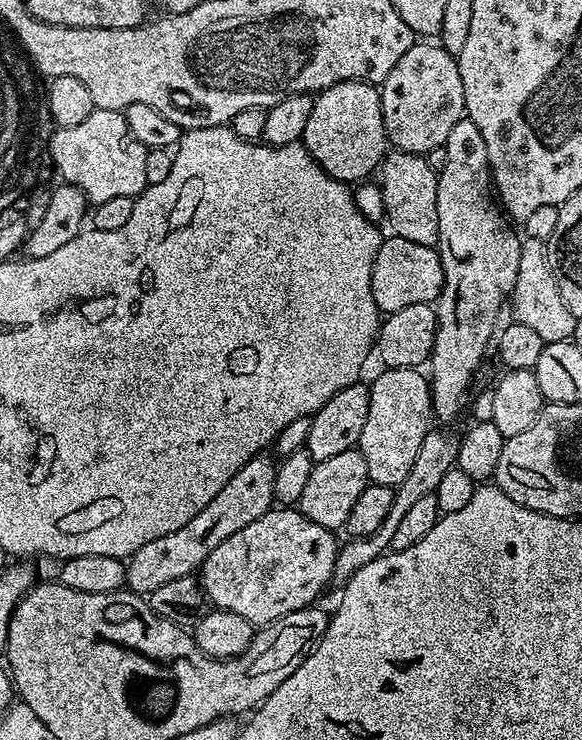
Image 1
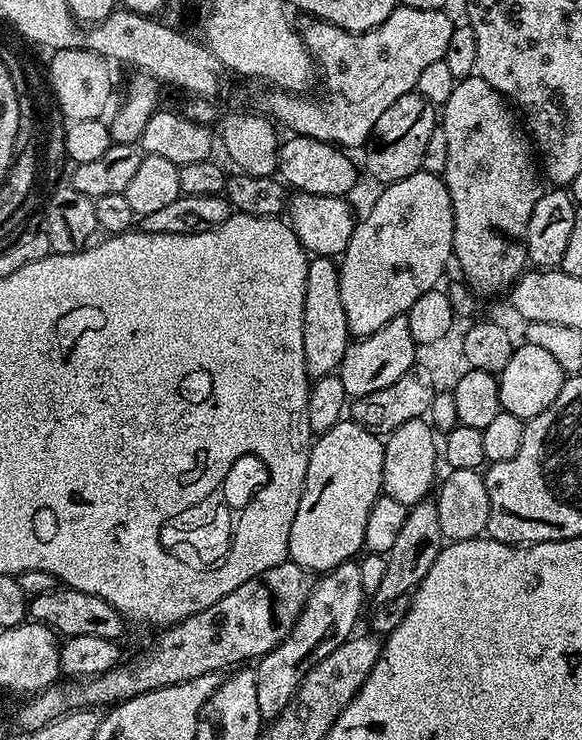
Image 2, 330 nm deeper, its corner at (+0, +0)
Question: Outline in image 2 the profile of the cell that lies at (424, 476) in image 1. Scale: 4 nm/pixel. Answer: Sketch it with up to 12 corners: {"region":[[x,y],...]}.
{"region":[[355,559],[313,583],[290,634],[255,661],[258,710],[275,720],[302,678],[357,631]]}

